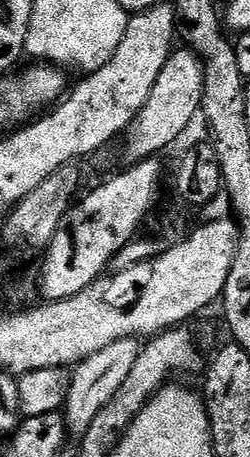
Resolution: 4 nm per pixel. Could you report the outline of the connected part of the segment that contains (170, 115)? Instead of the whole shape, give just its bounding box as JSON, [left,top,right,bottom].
[123,48,203,164]

